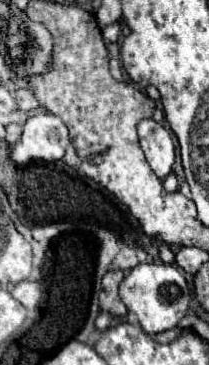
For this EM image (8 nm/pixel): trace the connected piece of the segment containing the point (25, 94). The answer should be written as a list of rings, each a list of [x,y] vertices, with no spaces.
[[[19,88],[19,90],[17,90],[17,106],[19,106],[19,110],[25,110],[25,112],[37,110],[37,108],[39,108],[39,102],[37,102],[33,90],[29,90],[29,88]]]

